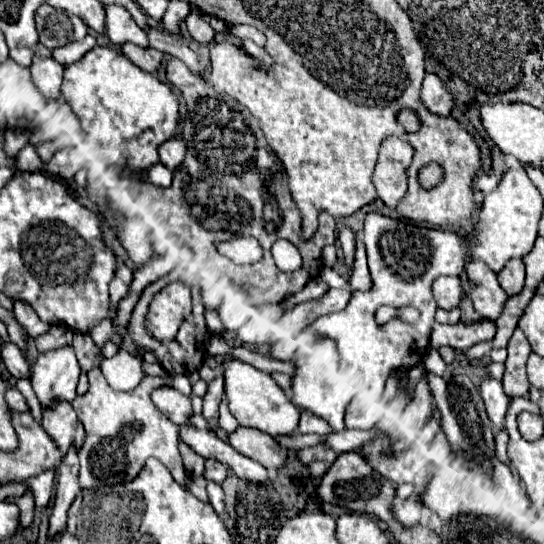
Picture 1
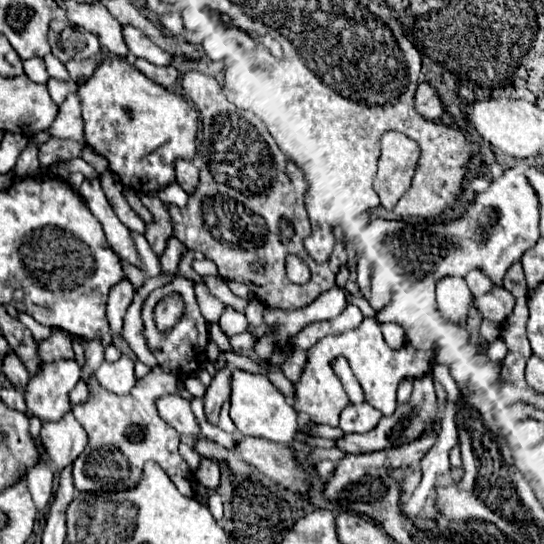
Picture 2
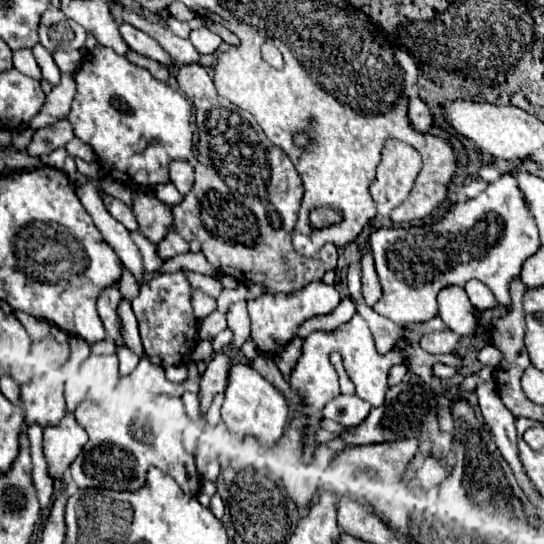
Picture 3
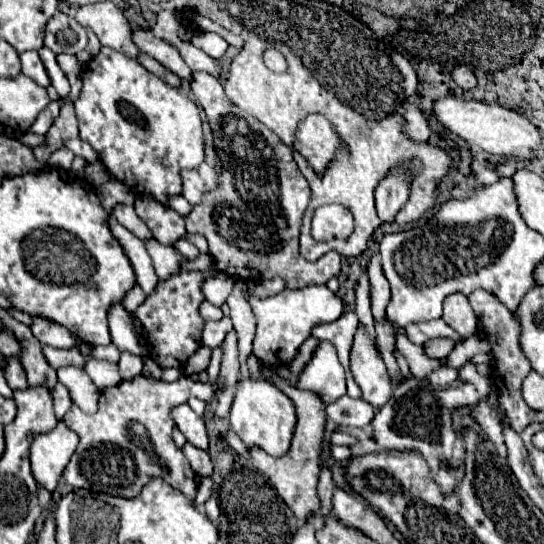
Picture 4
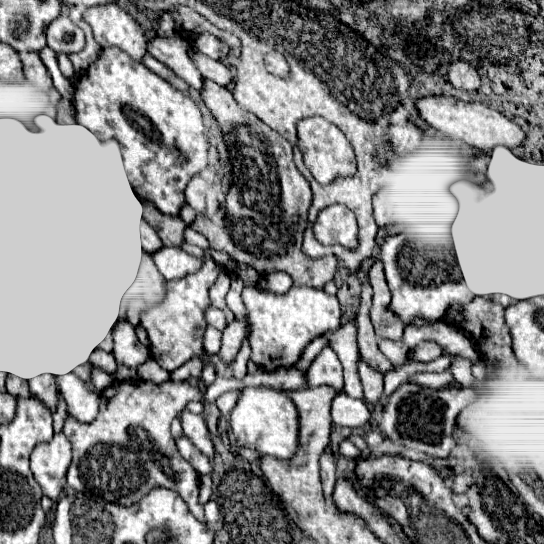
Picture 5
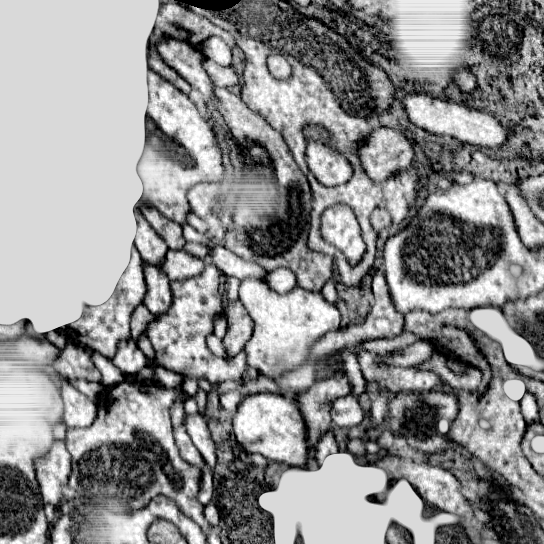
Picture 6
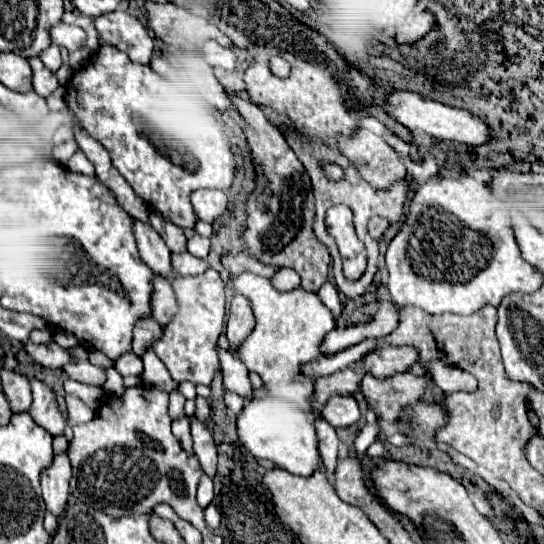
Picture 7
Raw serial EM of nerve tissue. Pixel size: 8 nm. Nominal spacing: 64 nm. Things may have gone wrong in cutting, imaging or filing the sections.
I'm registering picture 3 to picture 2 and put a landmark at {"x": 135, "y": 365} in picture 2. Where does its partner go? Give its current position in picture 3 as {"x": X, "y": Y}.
{"x": 124, "y": 357}

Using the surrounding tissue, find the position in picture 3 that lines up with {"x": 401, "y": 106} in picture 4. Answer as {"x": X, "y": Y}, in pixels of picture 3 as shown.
{"x": 396, "y": 104}

